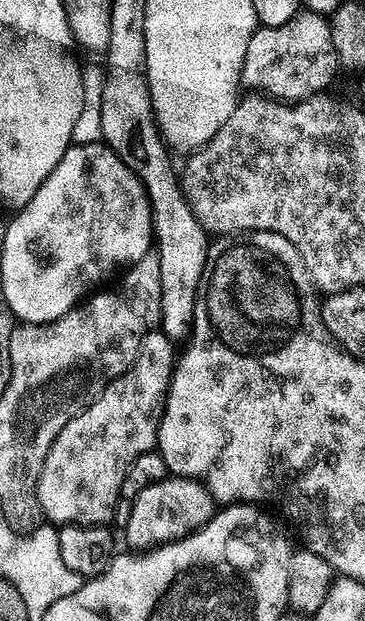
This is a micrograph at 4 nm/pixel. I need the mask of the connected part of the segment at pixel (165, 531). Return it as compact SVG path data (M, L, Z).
M169 475L163 481L146 487L146 491L138 491L129 509L132 510L128 513L124 533L133 550L143 551L190 536L218 512L218 503L203 481L194 477Z

